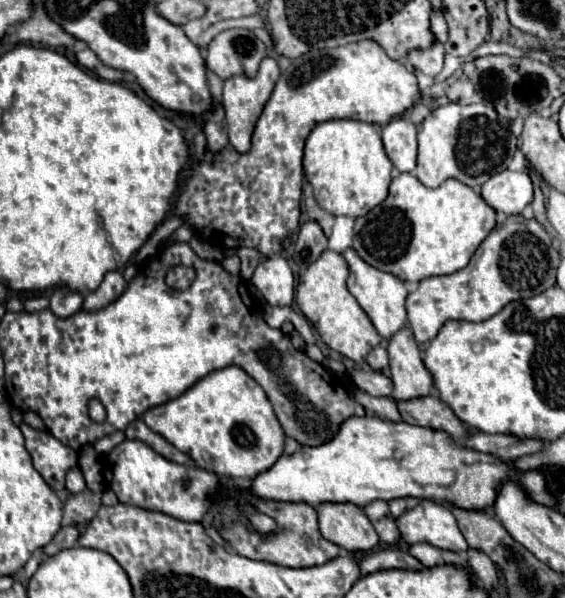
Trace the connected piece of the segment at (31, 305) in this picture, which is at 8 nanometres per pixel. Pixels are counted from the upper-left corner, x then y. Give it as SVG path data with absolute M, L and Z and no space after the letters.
M30 296L30 298L26 298L26 302L24 302L24 310L26 312L36 312L38 308L46 308L48 306L48 296Z

